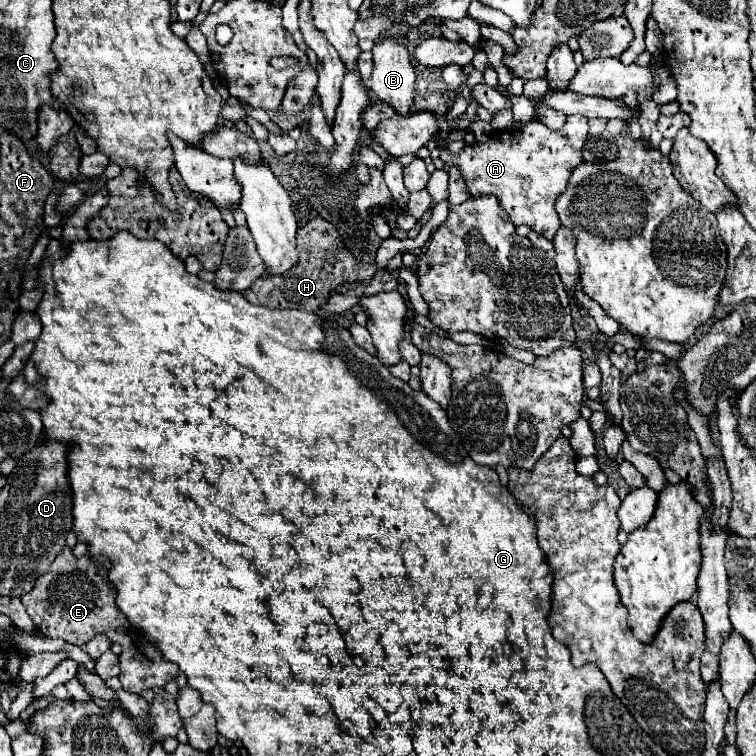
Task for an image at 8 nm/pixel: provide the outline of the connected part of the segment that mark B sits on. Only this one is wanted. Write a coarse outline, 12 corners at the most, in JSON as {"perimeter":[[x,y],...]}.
{"perimeter":[[393,37],[373,47],[371,93],[409,115],[415,69]]}

